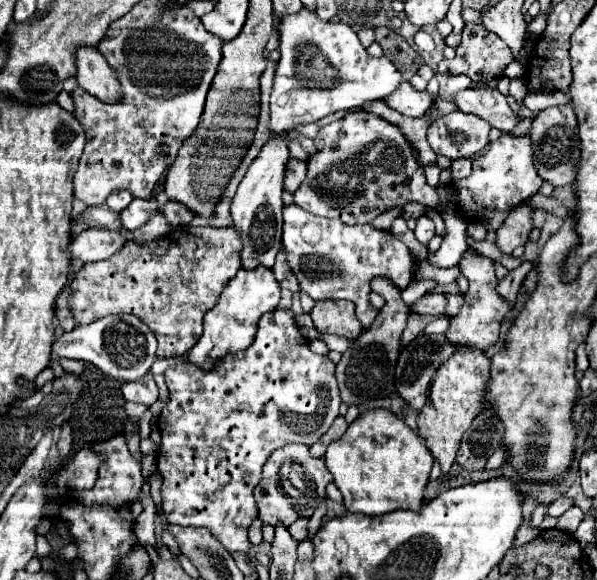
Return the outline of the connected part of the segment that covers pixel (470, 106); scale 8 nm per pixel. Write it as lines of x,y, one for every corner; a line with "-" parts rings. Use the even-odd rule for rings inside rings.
466,88
454,96
454,104
464,114
474,114
486,120
492,128
498,128
502,134
508,134
518,126
518,116
506,104
506,98
498,88

